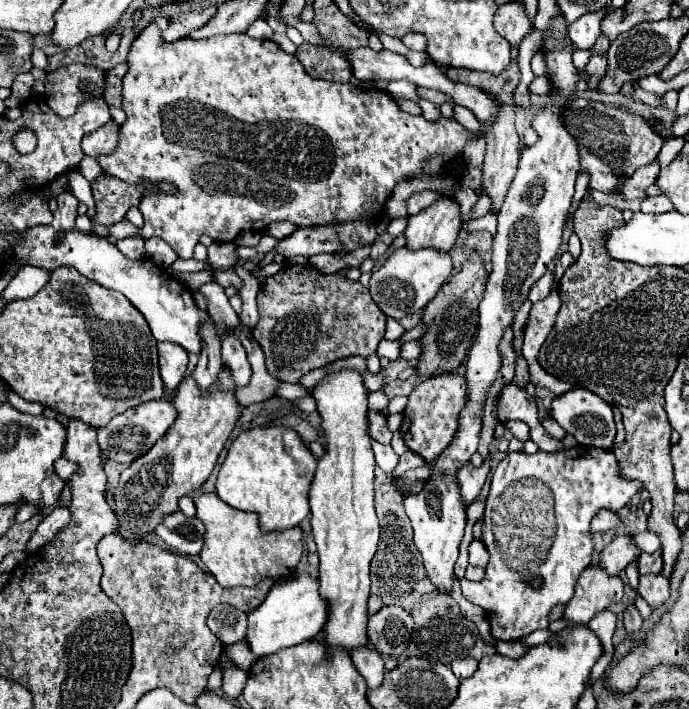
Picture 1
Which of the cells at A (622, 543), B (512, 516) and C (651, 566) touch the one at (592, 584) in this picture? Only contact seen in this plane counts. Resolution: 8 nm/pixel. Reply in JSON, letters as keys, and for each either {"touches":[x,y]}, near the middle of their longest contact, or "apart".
{"A":{"touches":[606,572]},"B":{"touches":[576,582]},"C":"apart"}

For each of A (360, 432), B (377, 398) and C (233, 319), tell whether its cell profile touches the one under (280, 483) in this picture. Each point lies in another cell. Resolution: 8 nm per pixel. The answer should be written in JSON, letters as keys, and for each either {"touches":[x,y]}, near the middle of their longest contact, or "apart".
{"A":{"touches":[310,484]},"B":"apart","C":"apart"}

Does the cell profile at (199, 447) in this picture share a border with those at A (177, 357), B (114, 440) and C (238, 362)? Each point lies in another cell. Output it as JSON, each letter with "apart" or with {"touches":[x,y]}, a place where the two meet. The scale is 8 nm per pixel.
{"A":{"touches":[179,383]},"B":{"touches":[161,435]},"C":{"touches":[231,374]}}

